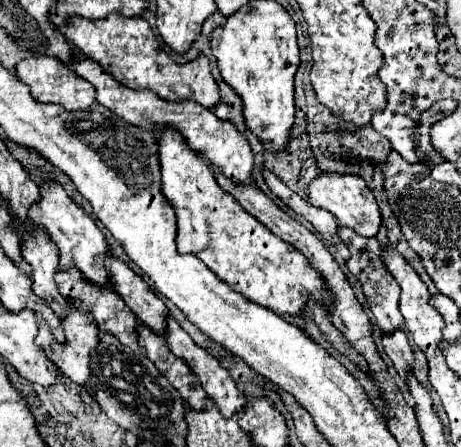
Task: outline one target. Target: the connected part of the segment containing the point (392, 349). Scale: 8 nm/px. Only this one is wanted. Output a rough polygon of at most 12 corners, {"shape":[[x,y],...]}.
{"shape":[[402,330],[384,334],[384,348],[396,372],[408,382],[414,354]]}

